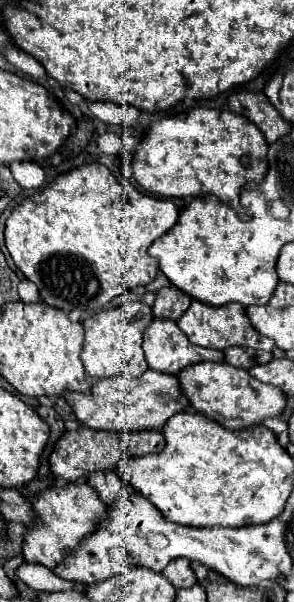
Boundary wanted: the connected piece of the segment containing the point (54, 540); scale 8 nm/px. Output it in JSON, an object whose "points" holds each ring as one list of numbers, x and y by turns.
{"points":[[68,484,66,488,50,488,30,500,38,522,30,528,24,542,24,558,32,564,56,568,66,554,80,548,82,540,98,530,98,526,110,516,110,506,104,504,98,492,88,484]]}

